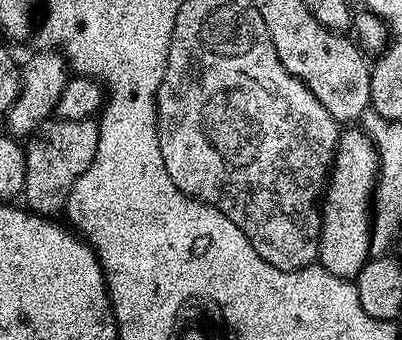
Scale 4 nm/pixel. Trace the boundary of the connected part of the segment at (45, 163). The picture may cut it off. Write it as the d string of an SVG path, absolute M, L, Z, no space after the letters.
M51 117L25 140L26 177L22 195L33 214L54 217L65 208L72 185L90 168L98 152L98 125L93 118L68 121Z

